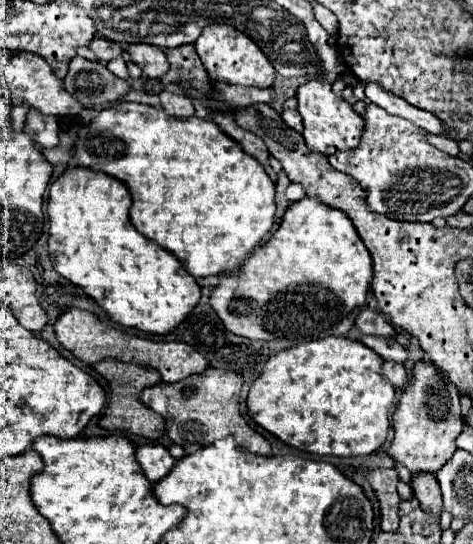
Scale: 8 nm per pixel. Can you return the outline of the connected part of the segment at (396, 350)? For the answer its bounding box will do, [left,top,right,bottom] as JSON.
[358,335,408,363]

